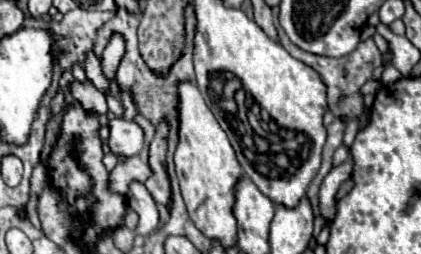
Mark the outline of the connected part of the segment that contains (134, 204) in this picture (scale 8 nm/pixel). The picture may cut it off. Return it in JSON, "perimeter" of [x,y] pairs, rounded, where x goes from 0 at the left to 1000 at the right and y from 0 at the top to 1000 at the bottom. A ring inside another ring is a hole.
{"perimeter":[[[314,713],[304,736],[304,760],[299,760],[299,791],[304,791],[304,815],[318,823],[333,854],[328,902],[318,917],[342,925],[342,933],[352,917],[361,917],[366,894],[375,886],[375,823],[371,823],[371,791],[361,783],[347,728],[333,713]]]}

